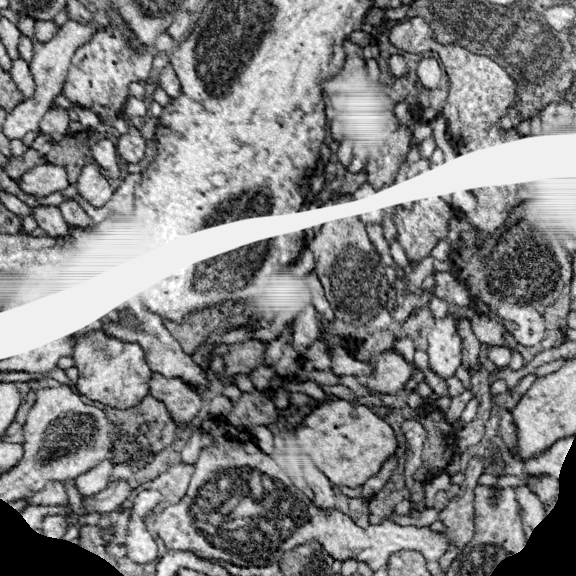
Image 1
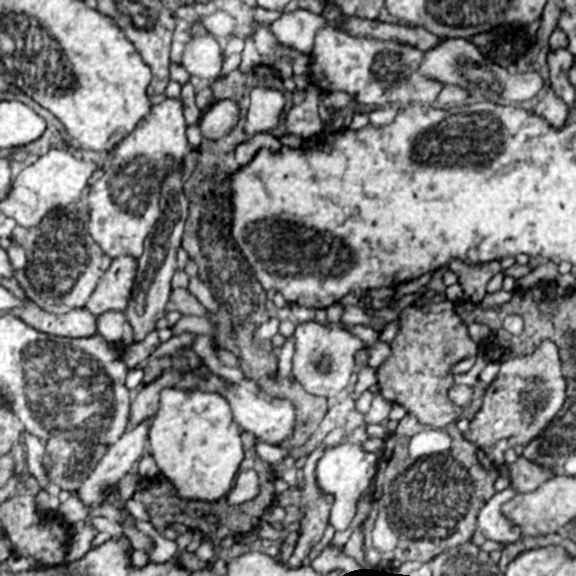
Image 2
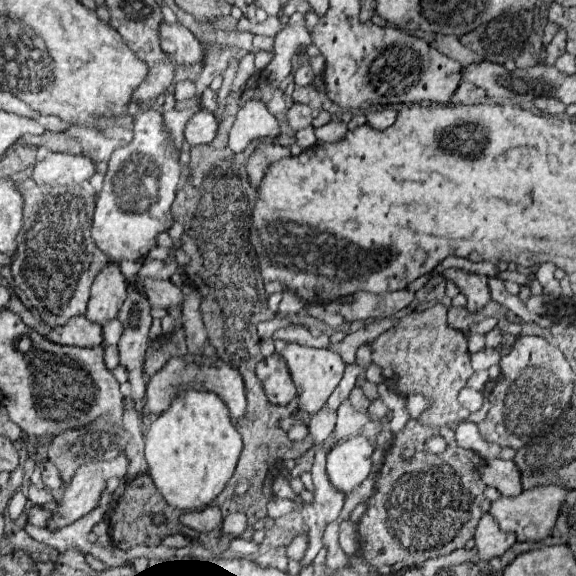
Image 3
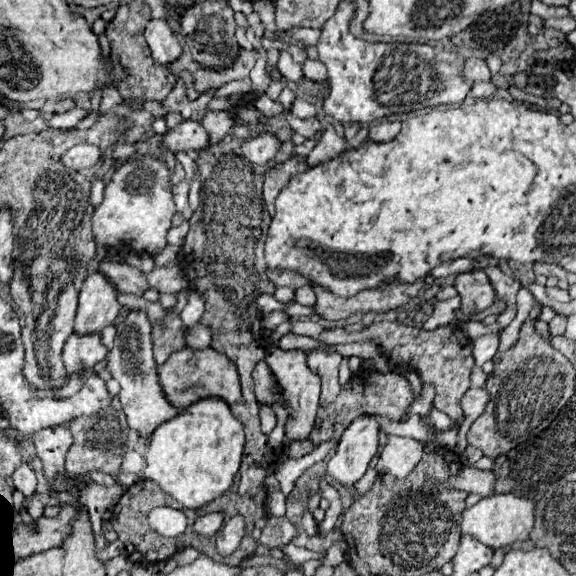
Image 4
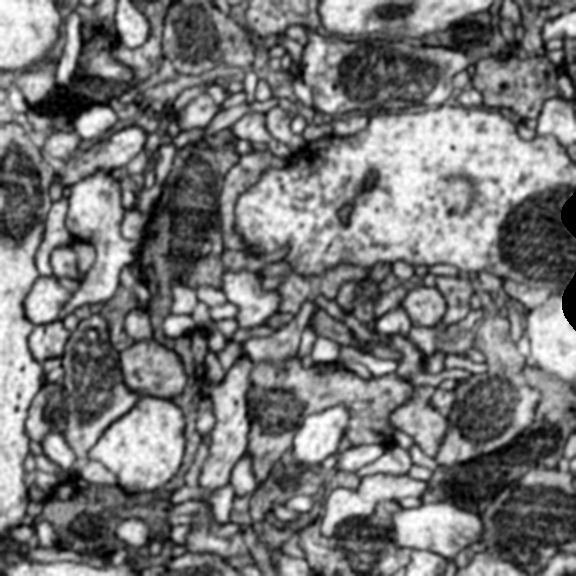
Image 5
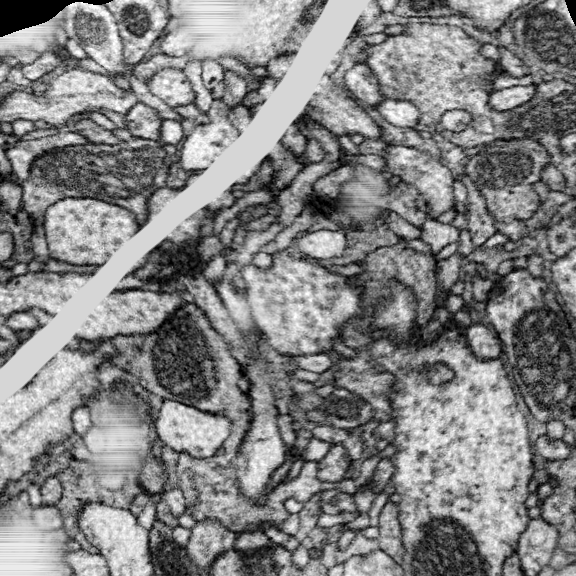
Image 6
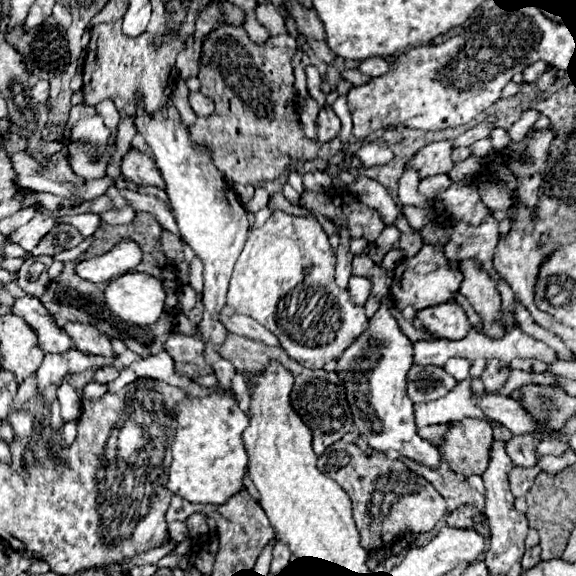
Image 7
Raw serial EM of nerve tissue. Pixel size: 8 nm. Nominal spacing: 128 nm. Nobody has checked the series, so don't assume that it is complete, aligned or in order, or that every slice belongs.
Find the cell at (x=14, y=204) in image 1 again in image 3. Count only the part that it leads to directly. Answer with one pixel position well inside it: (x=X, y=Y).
(x=185, y=91)

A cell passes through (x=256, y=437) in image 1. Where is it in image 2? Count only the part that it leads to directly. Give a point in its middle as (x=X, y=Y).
(x=136, y=376)

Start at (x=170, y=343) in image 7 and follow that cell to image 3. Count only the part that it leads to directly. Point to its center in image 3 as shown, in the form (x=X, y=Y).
(x=191, y=372)

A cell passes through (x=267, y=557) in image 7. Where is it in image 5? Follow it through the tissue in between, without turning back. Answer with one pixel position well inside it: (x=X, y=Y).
(x=241, y=477)

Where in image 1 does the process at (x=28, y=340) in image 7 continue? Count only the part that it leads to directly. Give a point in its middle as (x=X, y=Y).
(x=183, y=402)

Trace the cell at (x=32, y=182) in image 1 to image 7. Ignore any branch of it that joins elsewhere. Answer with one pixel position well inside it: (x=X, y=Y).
(x=136, y=19)

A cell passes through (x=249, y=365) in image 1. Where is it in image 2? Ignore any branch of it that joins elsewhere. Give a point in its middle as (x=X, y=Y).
(x=181, y=299)

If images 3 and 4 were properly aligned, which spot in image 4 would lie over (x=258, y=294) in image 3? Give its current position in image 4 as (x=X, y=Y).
(x=263, y=290)

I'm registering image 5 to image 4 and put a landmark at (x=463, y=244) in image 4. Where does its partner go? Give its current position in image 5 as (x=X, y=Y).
(x=420, y=250)

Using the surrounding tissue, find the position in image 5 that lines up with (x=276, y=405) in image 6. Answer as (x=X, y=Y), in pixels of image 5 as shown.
(x=336, y=342)

